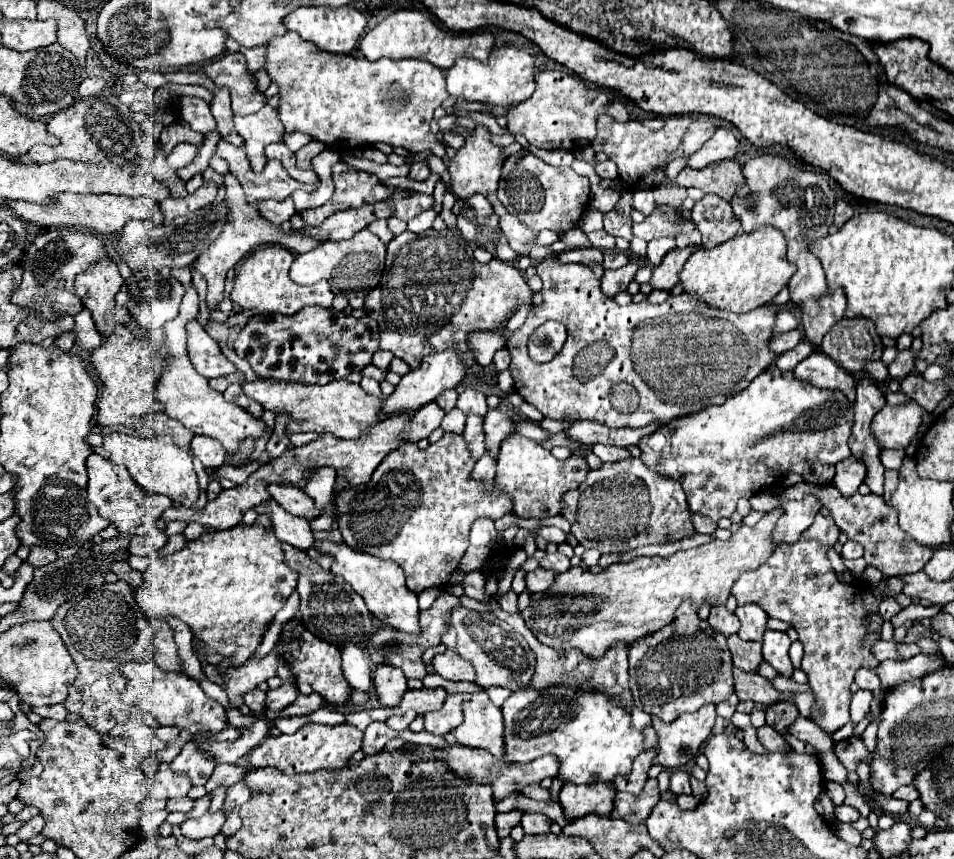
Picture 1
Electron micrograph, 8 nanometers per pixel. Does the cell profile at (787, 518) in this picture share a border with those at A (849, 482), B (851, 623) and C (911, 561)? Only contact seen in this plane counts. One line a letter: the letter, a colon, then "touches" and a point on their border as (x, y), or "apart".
A: apart
B: touches (801, 534)
C: touches (804, 497)

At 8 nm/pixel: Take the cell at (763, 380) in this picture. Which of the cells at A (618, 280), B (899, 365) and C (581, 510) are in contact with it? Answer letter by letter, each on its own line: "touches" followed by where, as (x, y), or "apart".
A: apart
B: apart
C: touches (671, 479)

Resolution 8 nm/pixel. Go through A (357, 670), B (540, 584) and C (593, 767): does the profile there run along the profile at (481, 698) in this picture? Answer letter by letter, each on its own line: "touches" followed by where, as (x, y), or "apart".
A: apart
B: apart
C: touches (502, 732)

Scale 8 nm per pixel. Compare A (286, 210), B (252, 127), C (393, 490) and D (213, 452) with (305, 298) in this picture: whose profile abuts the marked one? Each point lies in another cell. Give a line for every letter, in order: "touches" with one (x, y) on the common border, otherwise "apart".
A: apart
B: apart
C: apart
D: apart

